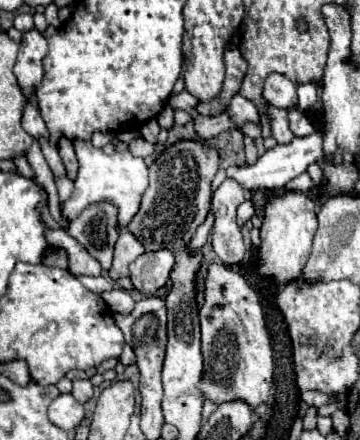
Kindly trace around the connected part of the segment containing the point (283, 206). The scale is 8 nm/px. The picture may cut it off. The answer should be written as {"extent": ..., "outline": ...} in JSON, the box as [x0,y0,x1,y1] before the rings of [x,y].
{"extent":[257,192,317,286],"outline":[[[283,192],[279,198],[271,198],[265,206],[265,218],[261,226],[261,244],[257,262],[259,276],[271,278],[281,286],[299,280],[311,252],[315,230],[317,230],[315,204],[309,196],[299,192]]]}

